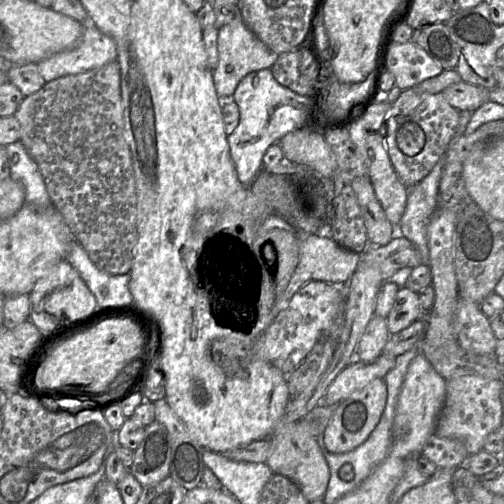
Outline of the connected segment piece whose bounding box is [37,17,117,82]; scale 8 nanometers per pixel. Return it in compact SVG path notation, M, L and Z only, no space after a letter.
M89 17L82 24L83 35L76 46L37 63L39 74L46 82L82 74L117 60L114 40L102 33Z

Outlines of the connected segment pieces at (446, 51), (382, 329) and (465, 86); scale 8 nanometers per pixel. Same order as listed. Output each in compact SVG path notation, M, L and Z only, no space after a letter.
M435 23L414 29L411 41L439 61L444 70L456 69L460 57L459 46L446 23Z
M374 314L358 345L357 359L371 362L378 358L383 353L389 337L387 319Z
M460 81L447 87L443 94L448 103L459 111L474 112L489 101L490 89Z

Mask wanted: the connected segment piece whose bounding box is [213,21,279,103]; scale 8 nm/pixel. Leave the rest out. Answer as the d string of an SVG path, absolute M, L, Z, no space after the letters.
M243 21L232 22L218 29L218 65L213 70L213 80L217 95L222 99L232 96L239 82L249 73L270 69L278 59L278 54L267 47Z

